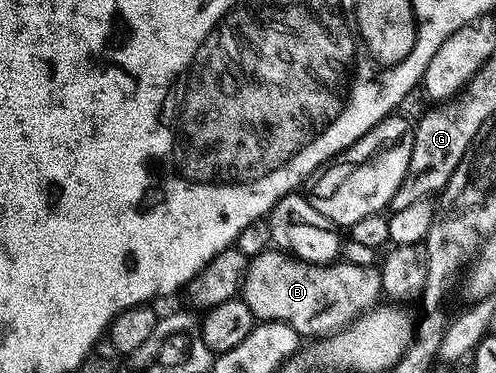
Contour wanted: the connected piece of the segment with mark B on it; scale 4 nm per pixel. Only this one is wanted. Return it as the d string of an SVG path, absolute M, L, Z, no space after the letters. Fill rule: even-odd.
M265 248L251 259L242 290L257 293L257 300L264 302L263 321L289 322L302 336L327 336L381 301L381 271L343 260L327 264L303 262L279 248Z

